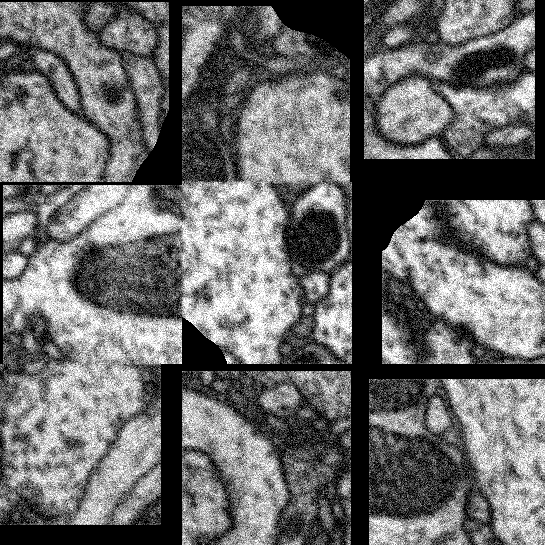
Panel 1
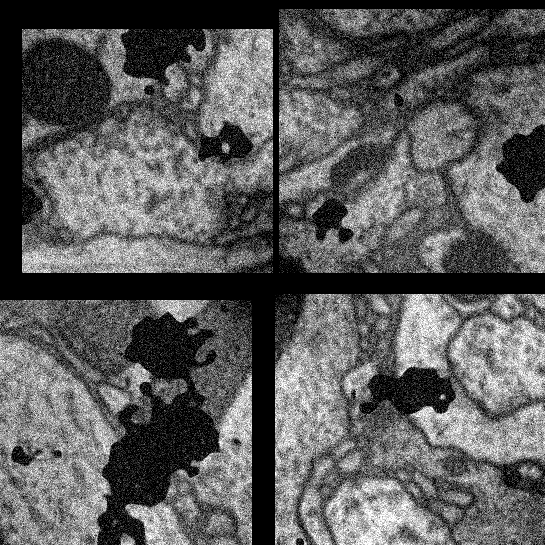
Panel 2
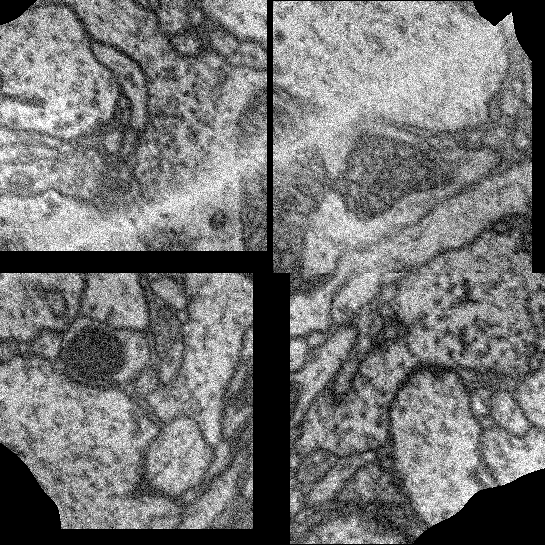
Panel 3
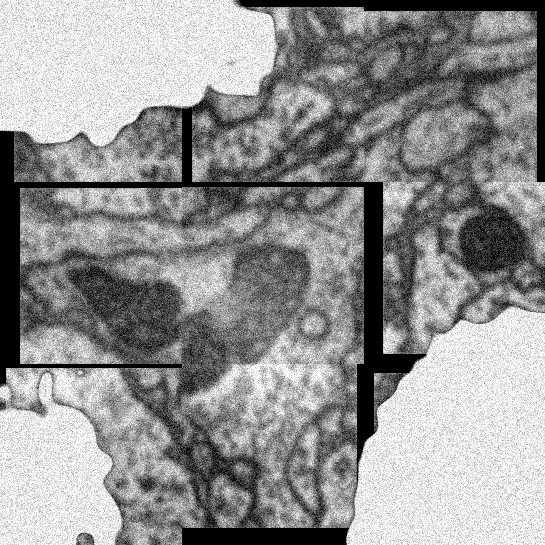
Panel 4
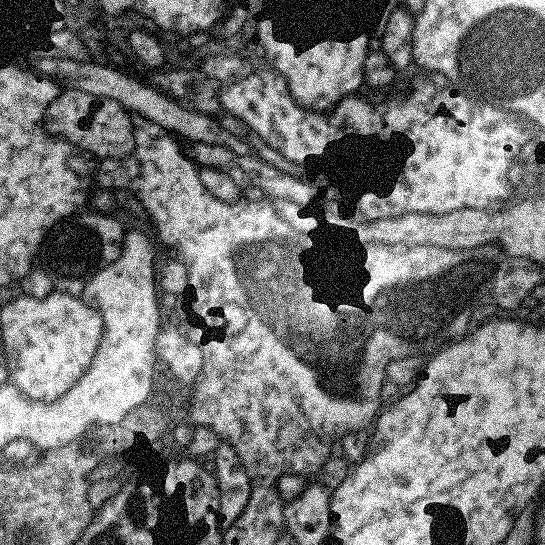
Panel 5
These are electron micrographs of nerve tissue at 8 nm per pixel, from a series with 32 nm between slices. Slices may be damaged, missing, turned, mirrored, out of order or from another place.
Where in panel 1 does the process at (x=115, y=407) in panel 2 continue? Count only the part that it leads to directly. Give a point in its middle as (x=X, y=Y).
(x=437, y=419)

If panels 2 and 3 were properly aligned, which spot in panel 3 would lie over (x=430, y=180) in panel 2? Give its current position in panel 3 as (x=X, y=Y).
(x=170, y=410)

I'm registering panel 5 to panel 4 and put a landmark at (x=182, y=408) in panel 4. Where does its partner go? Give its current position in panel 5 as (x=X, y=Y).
(x=355, y=425)

